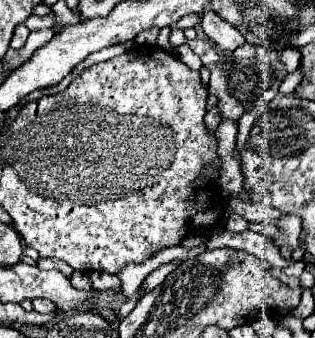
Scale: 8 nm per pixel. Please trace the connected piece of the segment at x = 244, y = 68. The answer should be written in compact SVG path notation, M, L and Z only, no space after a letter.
M195 38L195 40L187 40L187 44L203 60L203 66L209 68L209 72L211 72L211 80L209 80L207 90L211 96L217 98L217 114L221 120L237 122L241 118L241 114L245 114L247 110L253 110L255 106L263 106L277 96L277 88L285 76L281 60L275 60L271 66L261 64L255 58L241 60L237 64L231 54L217 52L215 44L209 40Z

